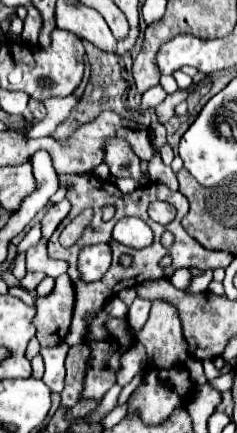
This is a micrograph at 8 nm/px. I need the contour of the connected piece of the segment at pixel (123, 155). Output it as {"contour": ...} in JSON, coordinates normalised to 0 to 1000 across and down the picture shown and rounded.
{"contour":[[[456,319],[439,323],[439,370],[430,370],[481,411],[549,406],[565,416],[599,416],[591,365],[557,351],[549,333],[523,319]]]}

